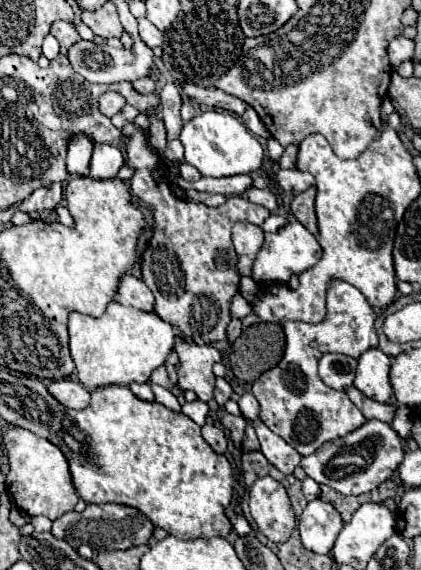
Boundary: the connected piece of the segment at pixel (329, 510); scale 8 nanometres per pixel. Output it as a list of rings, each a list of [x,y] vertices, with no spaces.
[[[333,504],[307,506],[299,516],[299,532],[303,546],[317,554],[331,552],[341,528],[343,520]]]

